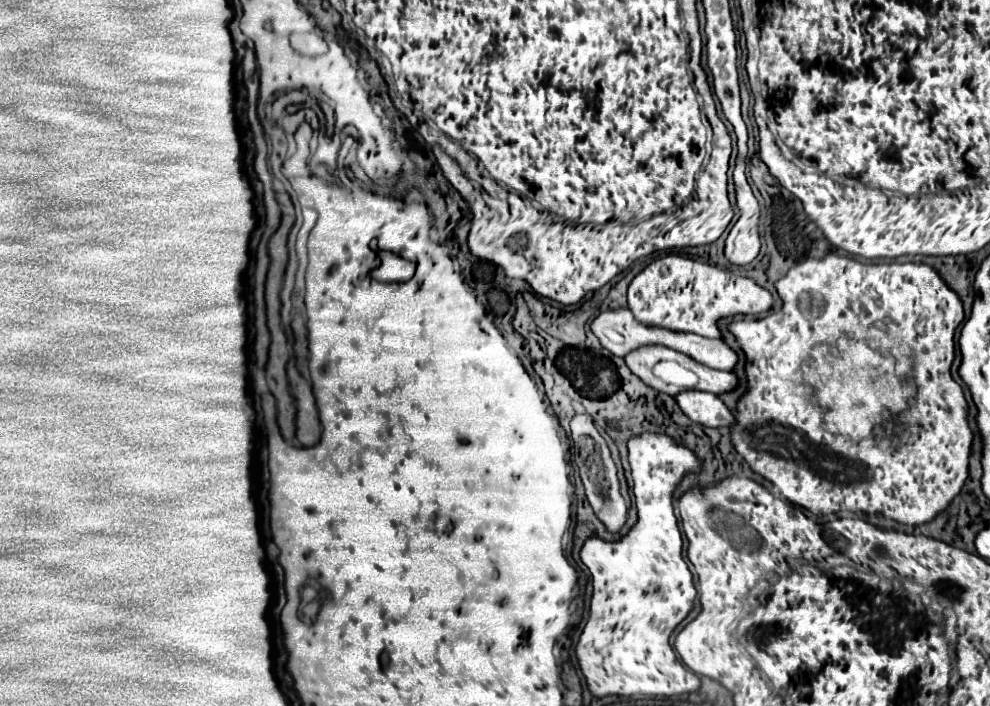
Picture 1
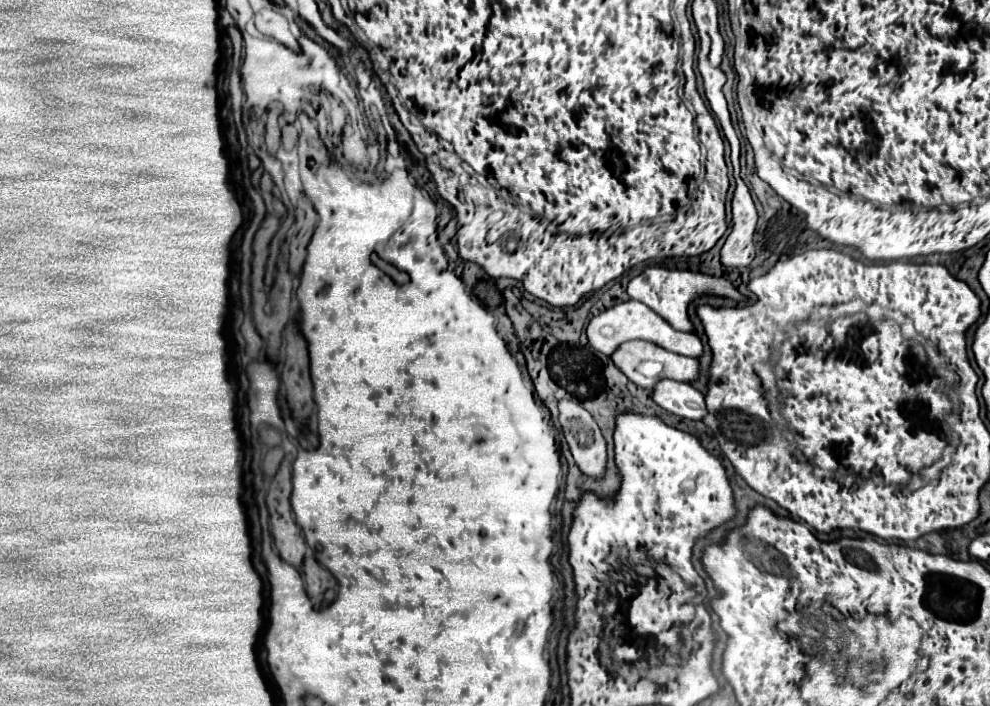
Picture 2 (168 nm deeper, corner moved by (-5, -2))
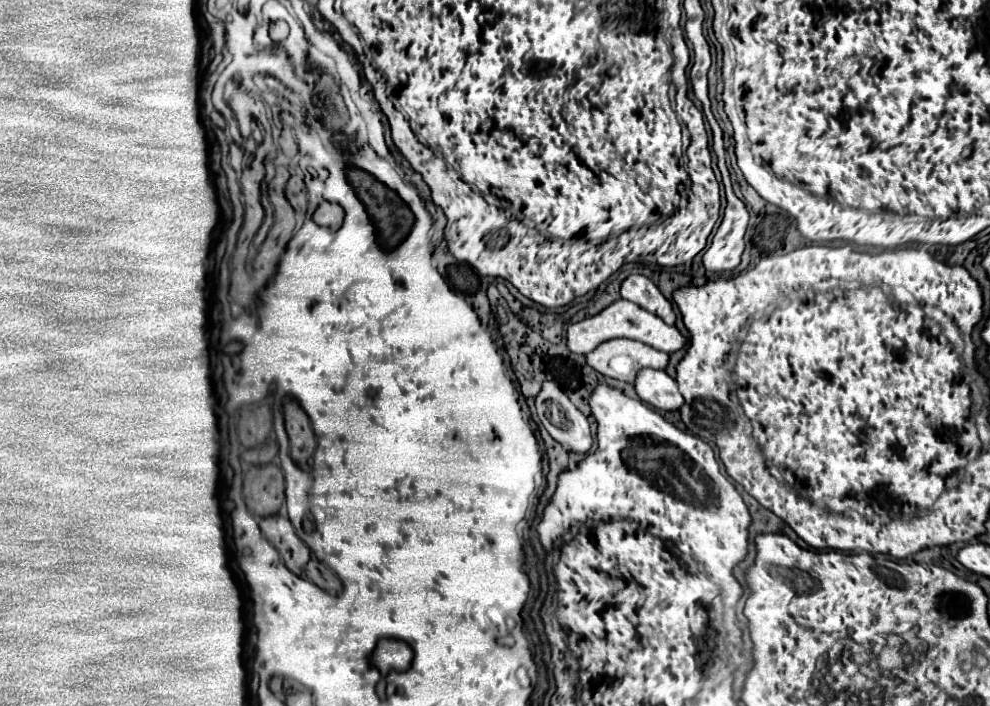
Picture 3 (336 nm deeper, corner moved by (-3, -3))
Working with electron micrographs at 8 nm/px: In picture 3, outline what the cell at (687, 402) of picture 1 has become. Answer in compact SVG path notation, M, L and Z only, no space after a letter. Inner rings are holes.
M641 371L639 379L635 379L635 389L639 399L655 409L679 411L683 405L675 379L671 379L665 371Z

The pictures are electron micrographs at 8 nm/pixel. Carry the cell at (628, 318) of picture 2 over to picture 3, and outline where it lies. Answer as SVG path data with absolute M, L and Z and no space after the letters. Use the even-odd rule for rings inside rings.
M619 299L619 301L611 303L601 313L593 315L589 319L583 319L579 323L573 323L567 329L567 345L569 345L569 349L573 353L583 353L583 355L591 353L597 345L601 345L601 343L605 343L609 339L617 339L617 337L635 339L635 341L641 341L641 343L651 345L651 347L655 347L659 351L665 351L665 353L675 353L675 351L679 351L679 349L683 349L687 345L687 337L677 327L667 325L657 315L651 315L649 311L639 307L637 303L625 301L625 299Z

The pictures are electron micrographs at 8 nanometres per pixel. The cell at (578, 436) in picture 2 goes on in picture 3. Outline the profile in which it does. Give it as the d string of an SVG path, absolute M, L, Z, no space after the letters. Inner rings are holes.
M543 383L543 391L535 397L537 415L549 435L577 455L587 455L593 447L589 421L557 387Z

